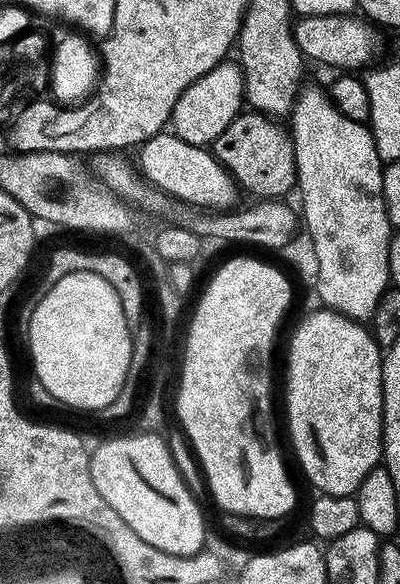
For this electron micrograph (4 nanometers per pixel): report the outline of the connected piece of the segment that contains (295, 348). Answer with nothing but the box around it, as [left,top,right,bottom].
[287,307,383,496]

